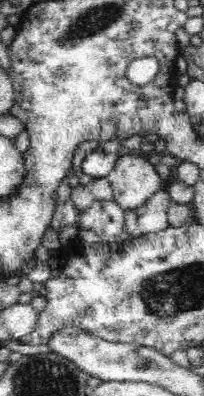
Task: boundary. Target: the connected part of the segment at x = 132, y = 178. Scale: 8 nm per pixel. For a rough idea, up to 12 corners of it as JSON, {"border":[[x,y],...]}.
{"border":[[122,155],[107,179],[122,210],[166,182],[148,158]]}

